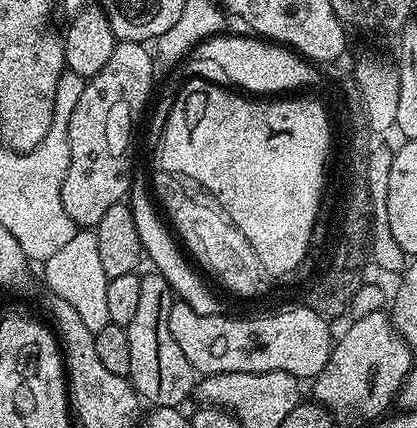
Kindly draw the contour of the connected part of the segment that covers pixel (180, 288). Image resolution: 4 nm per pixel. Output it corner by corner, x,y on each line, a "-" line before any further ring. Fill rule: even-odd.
139,169
132,172
127,202
130,205
130,212
133,213
133,221
136,222
137,235
142,243
144,256
147,261
150,260
153,263
152,268
156,274
163,276
165,281
169,282
172,294
180,302
187,303
195,313
201,316
224,314
227,307
224,307
222,301
207,287
208,282
204,276
190,263
166,220
161,219
162,214
152,197
148,176

